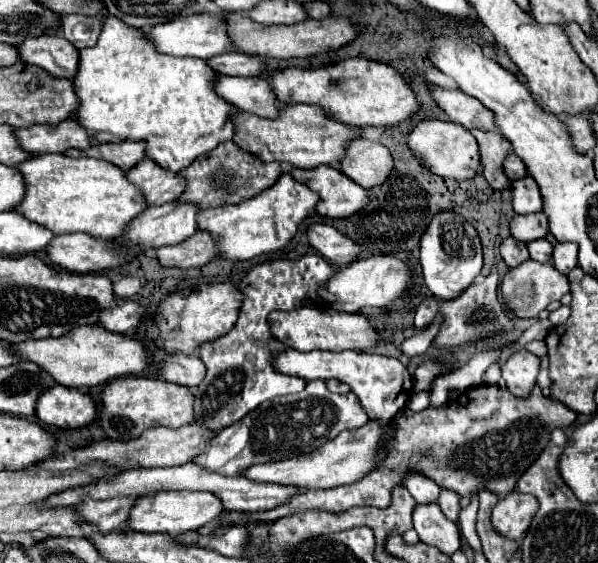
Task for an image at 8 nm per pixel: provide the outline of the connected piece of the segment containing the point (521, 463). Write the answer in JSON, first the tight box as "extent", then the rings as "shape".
{"extent":[249,385,575,523],"shape":[[[477,385],[461,393],[455,401],[447,401],[439,409],[429,407],[413,413],[405,407],[403,413],[397,413],[393,419],[395,431],[387,435],[385,461],[371,469],[367,477],[327,491],[311,489],[299,493],[287,501],[287,505],[279,505],[279,509],[271,509],[267,513],[253,513],[249,519],[273,523],[295,513],[305,513],[307,509],[323,509],[331,513],[343,513],[353,507],[383,509],[391,503],[391,489],[403,481],[407,469],[415,469],[431,477],[439,487],[453,489],[461,497],[469,497],[471,491],[479,491],[483,487],[499,497],[505,497],[543,451],[551,431],[557,427],[569,427],[575,417],[575,411],[567,409],[563,403],[543,397],[539,387],[531,389],[529,397],[521,399],[497,385]]]}

